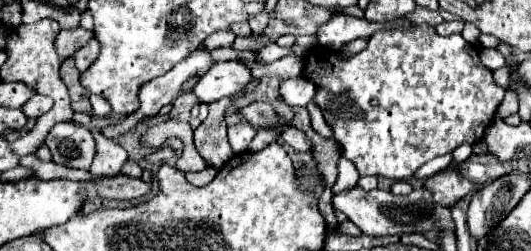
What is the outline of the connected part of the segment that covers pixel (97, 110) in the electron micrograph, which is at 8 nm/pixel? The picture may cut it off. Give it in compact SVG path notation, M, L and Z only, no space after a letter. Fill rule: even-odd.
M90 95L90 103L92 103L92 111L94 111L94 115L104 117L104 115L108 115L108 113L112 111L112 109L110 109L110 103L108 103L106 99L98 97L98 95Z

